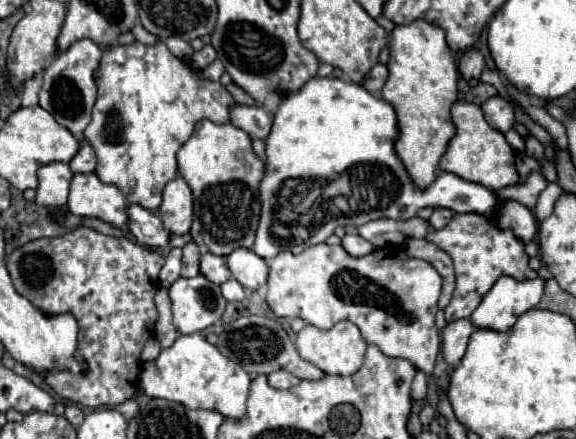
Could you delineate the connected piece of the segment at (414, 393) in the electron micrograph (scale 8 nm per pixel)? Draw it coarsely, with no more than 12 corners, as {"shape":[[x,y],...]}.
{"shape":[[417,370],[411,386],[411,398],[425,398],[425,374]]}

